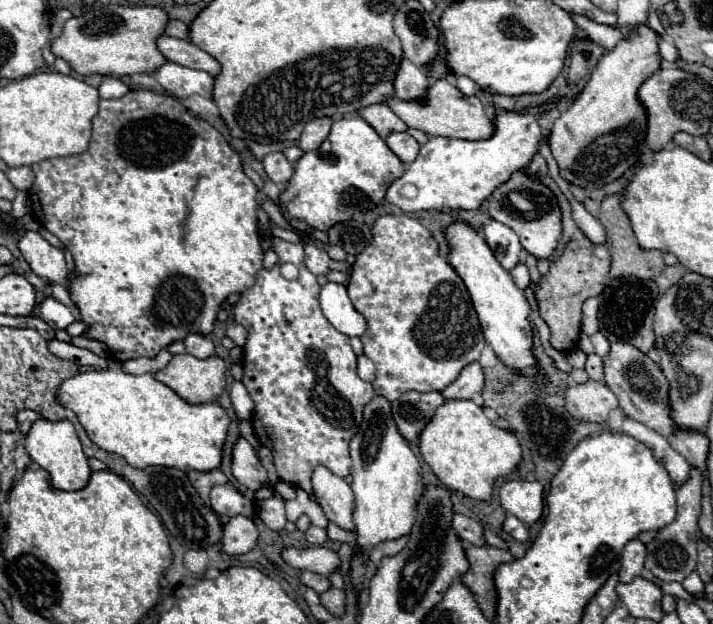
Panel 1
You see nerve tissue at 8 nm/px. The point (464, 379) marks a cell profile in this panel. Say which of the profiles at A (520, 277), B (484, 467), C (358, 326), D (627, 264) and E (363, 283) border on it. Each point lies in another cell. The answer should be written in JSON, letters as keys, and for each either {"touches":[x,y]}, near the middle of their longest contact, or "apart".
{"A":"apart","B":{"touches":[459,399]},"C":"apart","D":"apart","E":{"touches":[459,373]}}

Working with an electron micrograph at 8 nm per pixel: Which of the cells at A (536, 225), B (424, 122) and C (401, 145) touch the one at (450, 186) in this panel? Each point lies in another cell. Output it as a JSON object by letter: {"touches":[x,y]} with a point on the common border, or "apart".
{"A":{"touches":[504,182]},"B":{"touches":[467,139]},"C":{"touches":[415,157]}}

